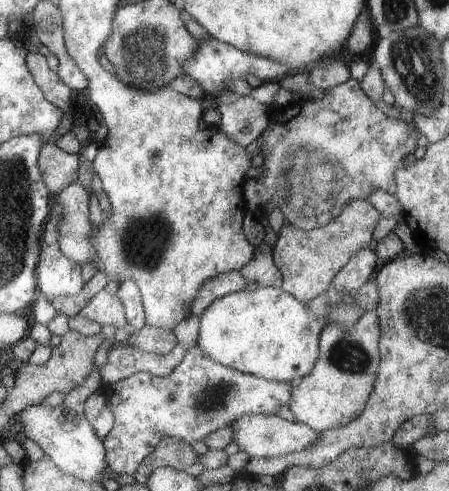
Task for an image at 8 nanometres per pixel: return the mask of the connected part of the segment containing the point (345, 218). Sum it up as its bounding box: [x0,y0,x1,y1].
[273,200,381,304]

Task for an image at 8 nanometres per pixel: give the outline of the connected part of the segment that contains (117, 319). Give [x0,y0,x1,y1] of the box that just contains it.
[77,290,127,330]

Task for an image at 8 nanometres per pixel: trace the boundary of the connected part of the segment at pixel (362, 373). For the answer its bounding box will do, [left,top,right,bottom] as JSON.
[289,310,379,434]

